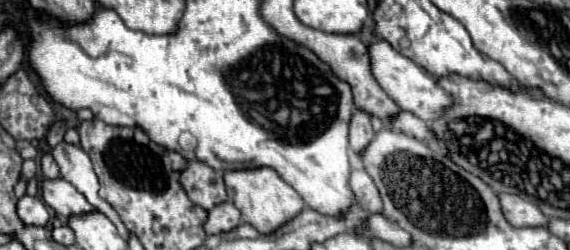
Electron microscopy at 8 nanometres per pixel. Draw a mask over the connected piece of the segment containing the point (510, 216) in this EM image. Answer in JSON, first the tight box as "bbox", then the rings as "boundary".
{"bbox":[499,193,551,227],"boundary":[[[501,193],[499,199],[507,221],[515,227],[547,227],[551,221],[537,205],[531,205],[521,197],[515,197],[511,193]]]}

